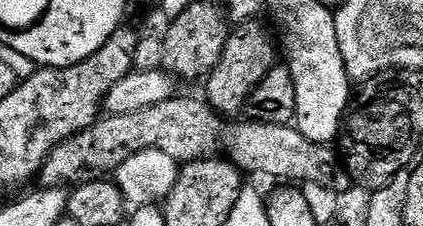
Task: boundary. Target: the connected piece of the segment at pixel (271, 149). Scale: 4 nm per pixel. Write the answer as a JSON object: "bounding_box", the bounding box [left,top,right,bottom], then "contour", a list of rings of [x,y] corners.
{"bounding_box":[41,96,352,192],"contour":[[[175,96],[164,100],[164,104],[140,108],[140,112],[99,117],[89,130],[64,140],[48,156],[42,166],[41,185],[58,188],[66,184],[62,182],[97,182],[117,172],[126,158],[145,150],[159,150],[168,152],[168,156],[180,164],[221,152],[246,176],[267,174],[270,178],[284,178],[280,180],[290,184],[315,182],[339,192],[345,192],[352,186],[351,176],[337,149],[308,140],[290,124],[281,126],[271,122],[227,120],[210,107],[209,102],[198,98]]]}

